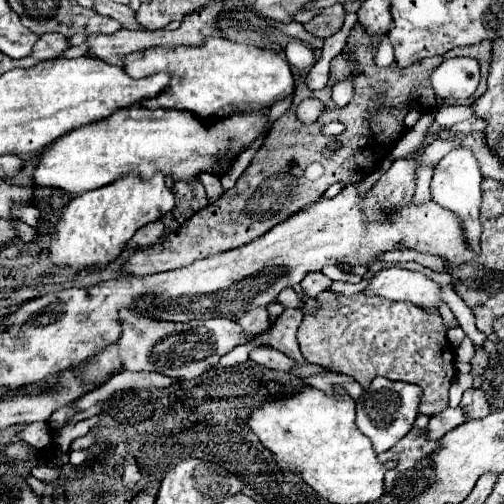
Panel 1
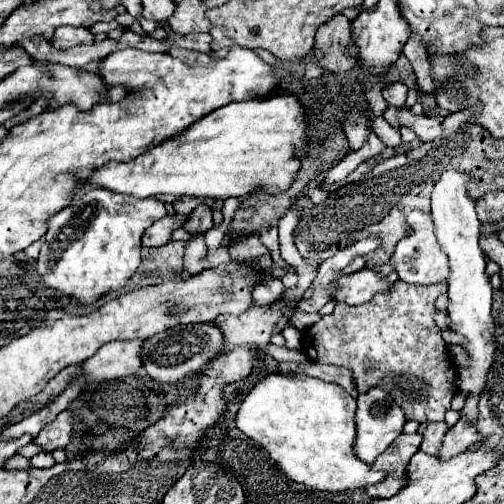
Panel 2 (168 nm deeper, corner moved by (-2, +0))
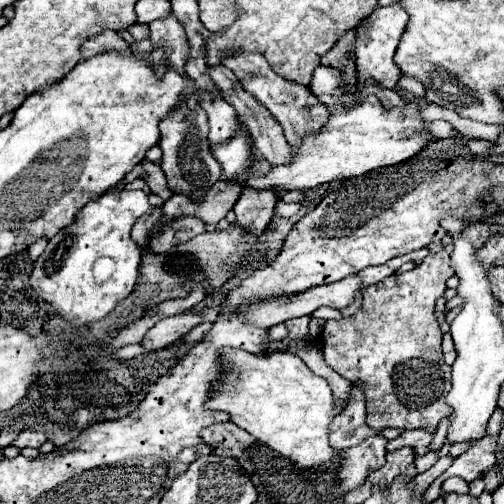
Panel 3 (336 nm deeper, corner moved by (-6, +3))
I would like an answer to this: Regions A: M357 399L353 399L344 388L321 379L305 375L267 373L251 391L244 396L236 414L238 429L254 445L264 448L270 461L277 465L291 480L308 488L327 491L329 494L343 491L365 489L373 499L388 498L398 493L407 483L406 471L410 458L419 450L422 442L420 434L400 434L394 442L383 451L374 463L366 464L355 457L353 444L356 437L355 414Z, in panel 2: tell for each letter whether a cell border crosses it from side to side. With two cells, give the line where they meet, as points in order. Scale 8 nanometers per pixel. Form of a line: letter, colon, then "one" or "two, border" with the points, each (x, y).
A: two, border (371, 464), (370, 466), (373, 469), (382, 471), (385, 476), (378, 482), (364, 488)

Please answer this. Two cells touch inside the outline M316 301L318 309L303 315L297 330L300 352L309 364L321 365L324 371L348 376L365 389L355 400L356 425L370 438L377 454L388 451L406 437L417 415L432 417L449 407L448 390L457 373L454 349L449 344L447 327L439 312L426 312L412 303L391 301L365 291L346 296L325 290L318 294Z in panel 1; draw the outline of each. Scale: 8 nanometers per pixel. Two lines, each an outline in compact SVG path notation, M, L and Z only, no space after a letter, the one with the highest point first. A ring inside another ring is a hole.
M322 291L316 297L318 309L303 315L297 330L297 340L302 355L309 364L321 365L324 371L342 374L368 388L374 378L382 376L392 381L405 381L419 385L423 390L419 414L432 417L441 414L448 406L450 384L457 378L454 349L447 338L439 312L426 312L406 301L391 301L378 295L356 293L346 296L334 291Z
M379 376L374 378L370 387L365 388L363 392L361 397L355 400L356 425L370 438L377 454L386 452L412 429L419 415L423 390L414 383L392 381Z

